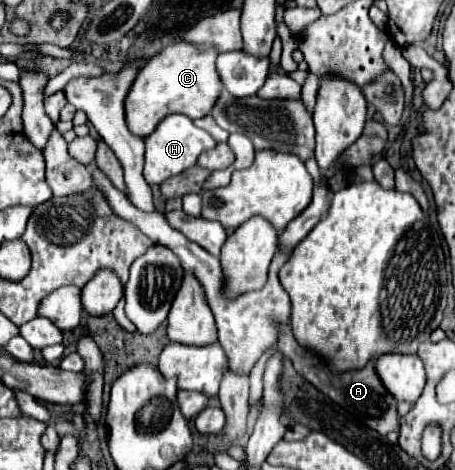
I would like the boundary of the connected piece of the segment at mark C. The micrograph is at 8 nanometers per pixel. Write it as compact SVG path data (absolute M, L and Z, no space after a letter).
M178 41L154 55L140 69L126 97L128 129L138 137L146 137L170 113L184 113L190 119L206 117L224 89L224 83L216 71L218 53L220 51L214 45L202 47L188 41Z

